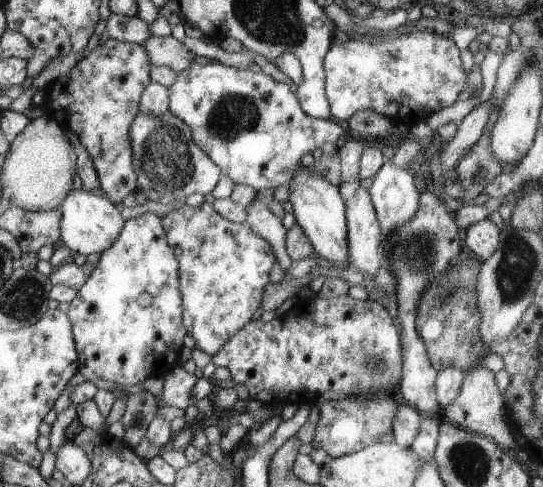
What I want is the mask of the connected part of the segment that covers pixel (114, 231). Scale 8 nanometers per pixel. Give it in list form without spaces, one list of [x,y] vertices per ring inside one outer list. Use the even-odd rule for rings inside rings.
[[[85,188],[71,189],[58,209],[61,212],[59,224],[61,240],[71,251],[85,257],[93,252],[101,254],[107,250],[117,240],[123,228],[124,221],[115,203],[104,195],[97,195]]]

